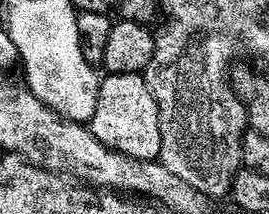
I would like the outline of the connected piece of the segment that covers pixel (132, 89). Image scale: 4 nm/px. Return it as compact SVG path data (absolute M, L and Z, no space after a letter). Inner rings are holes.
M139 72L109 74L98 83L95 114L87 121L87 126L107 146L124 156L136 160L157 160L161 155L159 138L159 110L144 75Z

